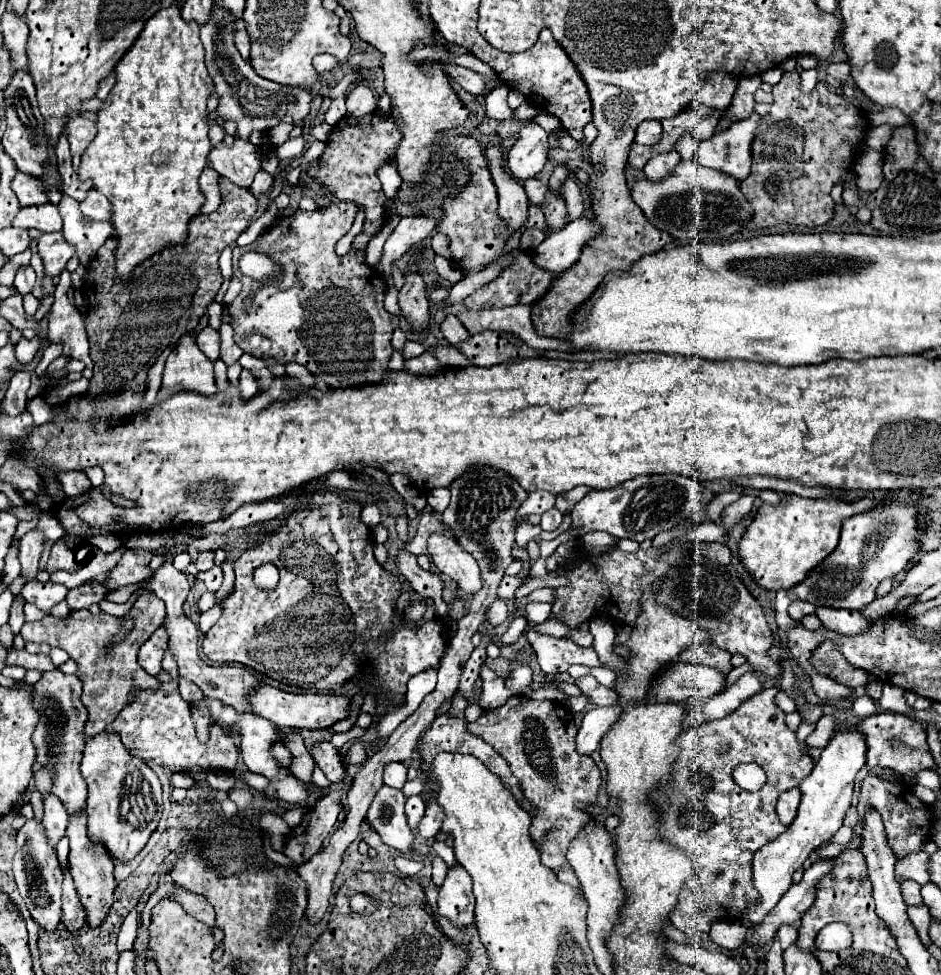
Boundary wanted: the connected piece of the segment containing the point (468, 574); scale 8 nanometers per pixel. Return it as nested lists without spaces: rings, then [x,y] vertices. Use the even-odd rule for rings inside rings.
[[[431,533],[429,537],[429,557],[435,567],[457,581],[465,597],[481,589],[481,577],[477,561],[449,535]]]

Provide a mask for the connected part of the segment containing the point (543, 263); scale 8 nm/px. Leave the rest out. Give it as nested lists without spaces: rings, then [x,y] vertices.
[[[579,217],[577,221],[565,225],[563,229],[551,233],[533,253],[533,263],[549,273],[563,273],[569,269],[581,255],[585,243],[599,233],[593,219]]]

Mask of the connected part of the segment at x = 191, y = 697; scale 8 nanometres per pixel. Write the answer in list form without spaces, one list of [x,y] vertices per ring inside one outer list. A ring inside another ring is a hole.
[[[181,679],[181,681],[179,681],[179,693],[181,693],[181,697],[183,697],[187,703],[197,703],[197,701],[203,699],[201,689],[199,689],[195,683],[187,681],[187,679]]]

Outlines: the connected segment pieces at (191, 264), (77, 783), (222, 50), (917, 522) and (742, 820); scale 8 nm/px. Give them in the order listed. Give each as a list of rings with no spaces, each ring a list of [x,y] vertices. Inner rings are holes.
[[[223,177],[219,187],[223,195],[221,207],[209,215],[197,215],[195,219],[191,219],[187,243],[167,247],[163,253],[157,253],[145,263],[141,263],[135,269],[133,279],[129,283],[121,283],[113,275],[117,241],[113,241],[111,237],[99,249],[97,257],[87,269],[87,279],[85,279],[85,297],[89,301],[89,311],[87,311],[89,323],[85,325],[91,341],[91,359],[93,359],[93,377],[89,381],[89,389],[85,391],[87,397],[113,395],[121,391],[143,393],[147,389],[147,371],[151,369],[151,365],[155,365],[157,357],[169,347],[173,339],[179,339],[181,335],[193,331],[199,325],[201,315],[207,311],[207,305],[213,303],[223,283],[223,277],[219,271],[219,255],[229,243],[237,241],[237,237],[251,225],[253,215],[257,215],[257,199],[247,189],[241,189]]]
[[[59,669],[45,673],[45,677],[35,683],[35,707],[41,715],[39,725],[33,733],[33,743],[37,749],[37,761],[43,767],[55,769],[53,793],[61,799],[69,815],[83,813],[87,807],[87,785],[79,771],[83,755],[83,727],[85,727],[85,707],[81,703],[81,681],[77,675],[65,675]]]
[[[211,11],[209,23],[201,27],[201,43],[205,47],[205,65],[209,75],[215,81],[215,93],[219,95],[219,107],[217,113],[221,119],[229,119],[237,123],[237,137],[249,139],[253,131],[269,131],[271,127],[279,123],[295,123],[309,115],[313,91],[291,87],[291,85],[279,85],[275,81],[259,77],[251,63],[245,61],[239,51],[233,45],[235,25],[225,15],[225,11]]]
[[[885,501],[865,513],[853,515],[843,521],[837,549],[813,571],[809,571],[803,583],[799,583],[795,589],[789,589],[789,593],[793,599],[809,601],[817,607],[825,605],[835,609],[863,611],[875,601],[877,585],[883,579],[901,573],[913,561],[915,553],[923,545],[921,535],[921,513],[917,507],[913,507],[913,503]]]
[[[779,687],[765,689],[743,701],[735,713],[717,721],[707,721],[687,733],[681,733],[677,737],[677,747],[681,749],[681,755],[673,767],[675,777],[671,779],[669,787],[661,787],[651,795],[657,803],[657,809],[661,811],[661,835],[683,851],[691,853],[697,861],[697,873],[683,885],[677,909],[671,913],[673,927],[683,931],[687,937],[711,941],[709,929],[715,921],[739,921],[739,915],[743,915],[745,909],[757,903],[759,893],[753,887],[751,869],[753,855],[765,843],[787,831],[787,827],[779,821],[775,813],[777,797],[781,795],[781,791],[797,787],[813,769],[813,759],[801,753],[795,733],[789,731],[785,725],[785,713],[775,705],[777,691]],[[725,745],[729,745],[729,751],[721,751]],[[741,763],[757,763],[767,773],[767,783],[757,793],[743,791],[739,789],[739,785],[735,785],[731,771],[735,765]]]

